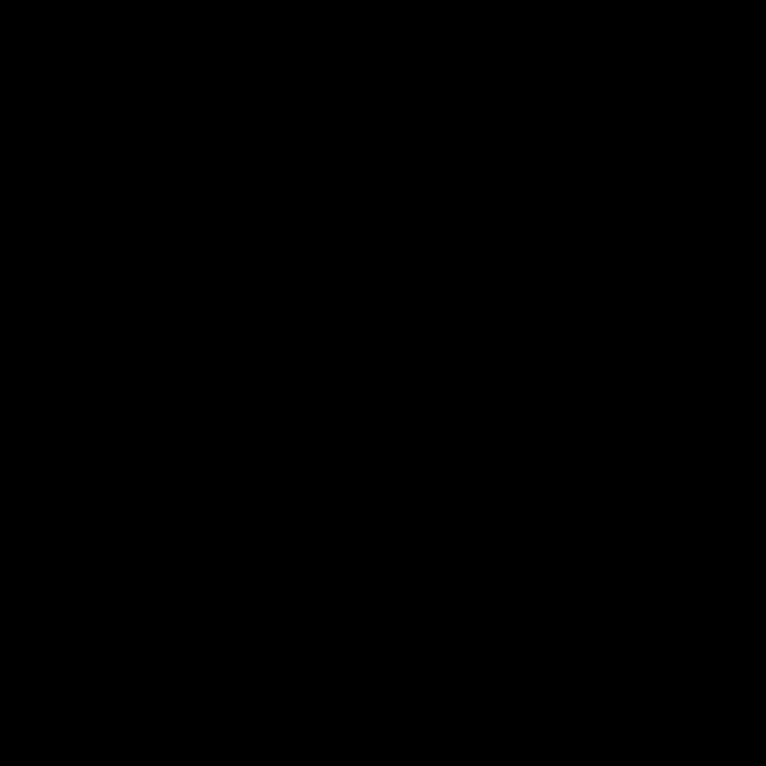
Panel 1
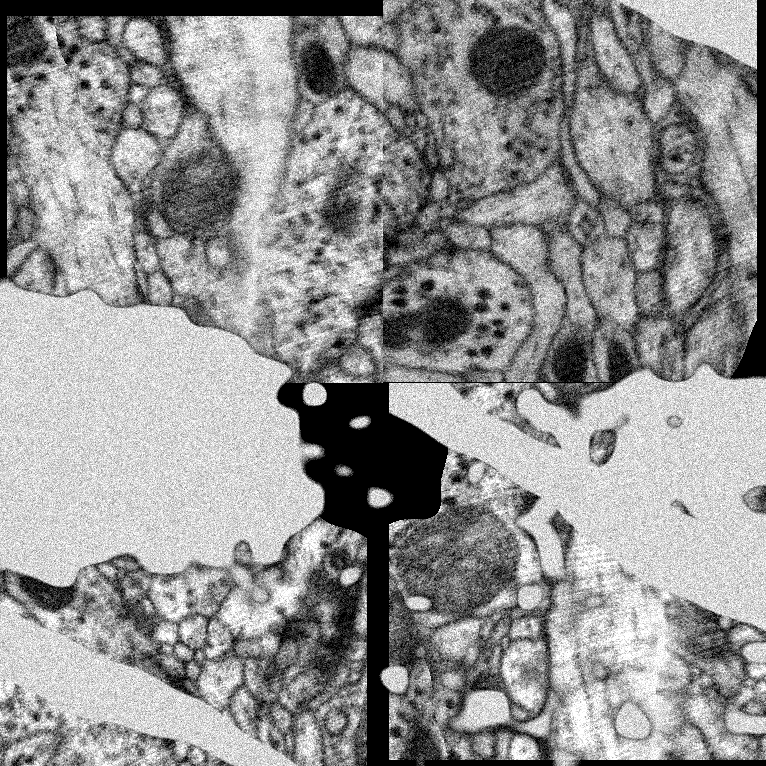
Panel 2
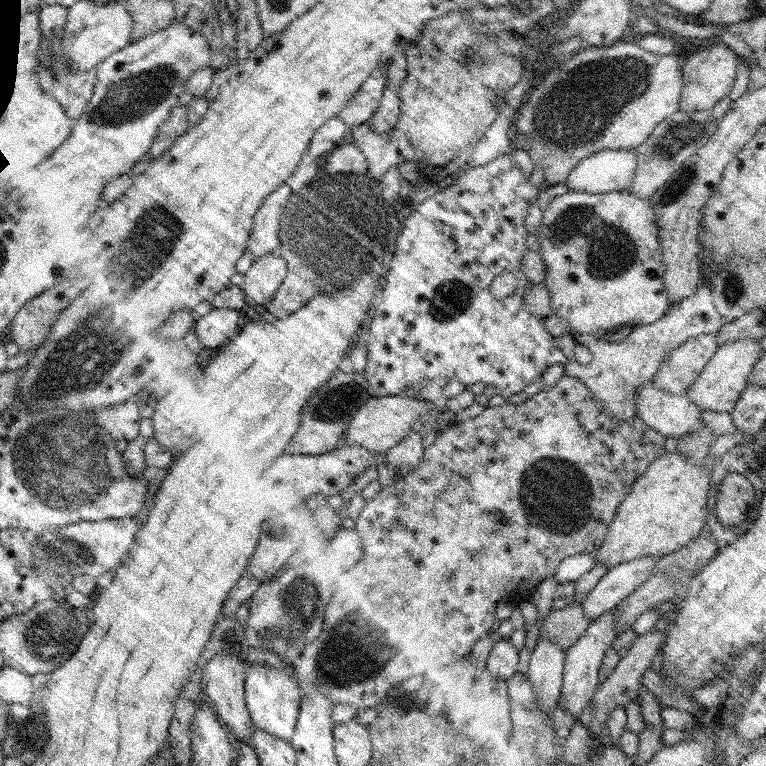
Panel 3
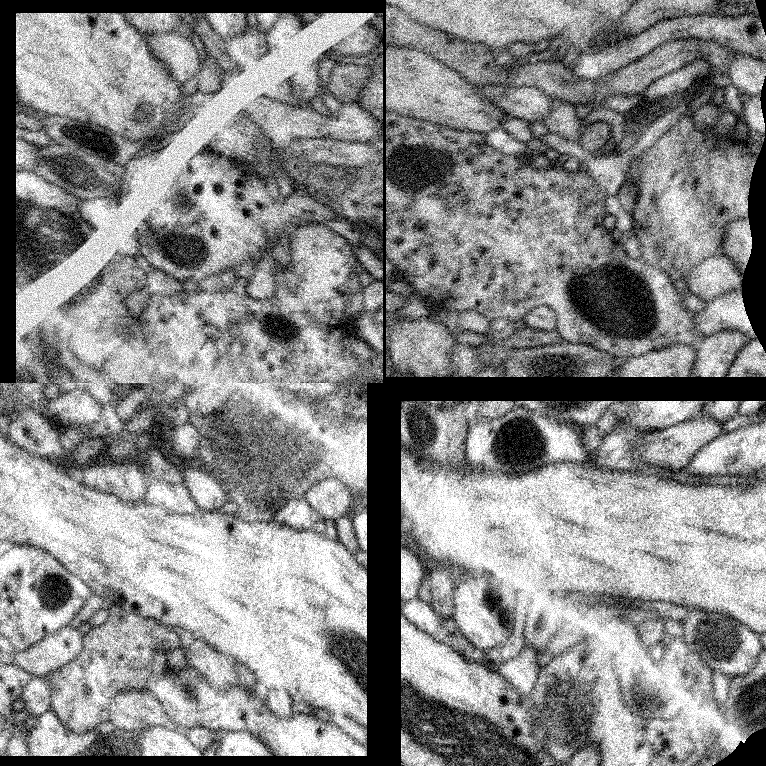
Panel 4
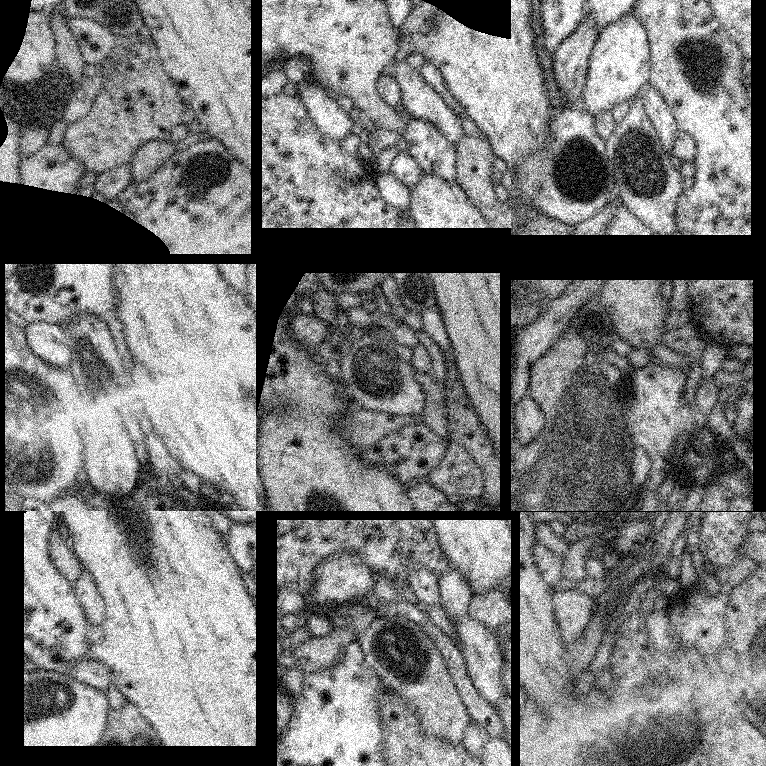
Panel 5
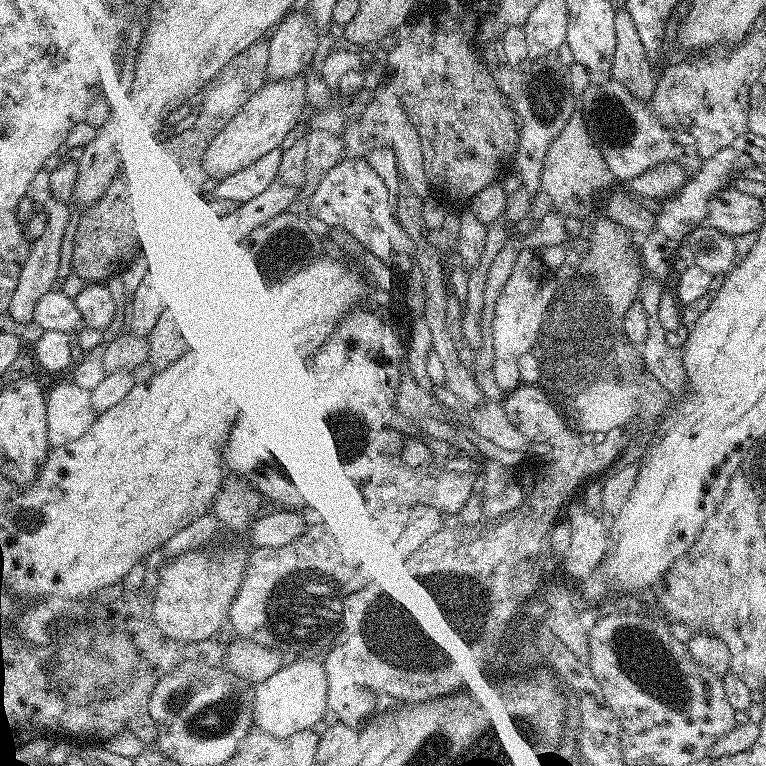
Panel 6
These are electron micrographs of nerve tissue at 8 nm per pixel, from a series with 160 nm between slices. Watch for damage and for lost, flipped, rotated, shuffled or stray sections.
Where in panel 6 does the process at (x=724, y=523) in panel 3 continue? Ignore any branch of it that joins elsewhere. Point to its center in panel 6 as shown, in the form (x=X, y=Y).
(x=101, y=312)

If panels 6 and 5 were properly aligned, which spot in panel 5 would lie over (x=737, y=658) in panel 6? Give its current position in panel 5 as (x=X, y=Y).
(x=121, y=143)

